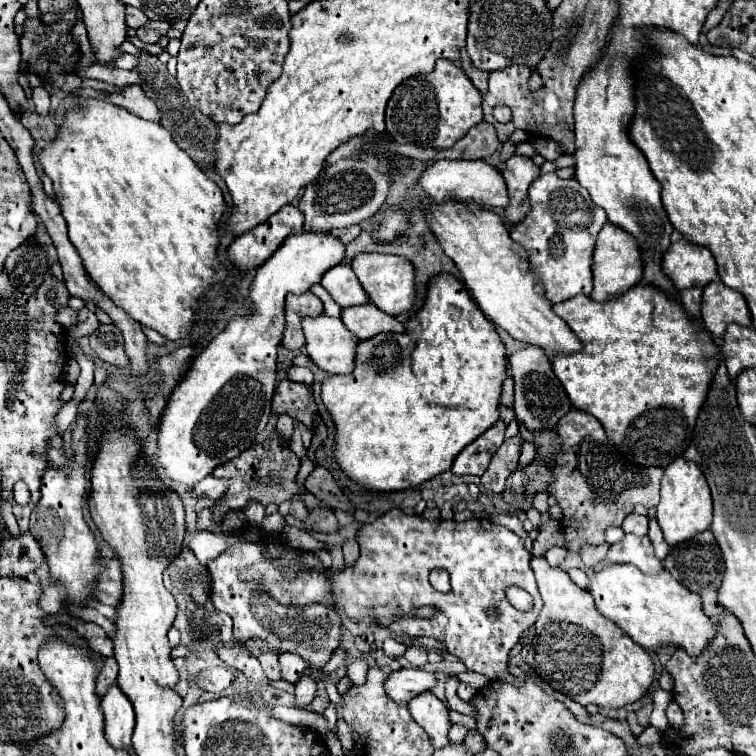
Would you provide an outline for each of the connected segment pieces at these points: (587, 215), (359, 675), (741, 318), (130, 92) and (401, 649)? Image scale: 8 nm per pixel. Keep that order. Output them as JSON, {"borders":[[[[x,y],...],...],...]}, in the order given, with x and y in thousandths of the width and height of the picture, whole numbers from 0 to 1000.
{"borders":[[[[720,230],[701,246],[704,278],[690,294],[677,296],[675,312],[696,328],[709,365],[717,368],[722,394],[730,402],[783,386],[783,336],[794,302],[802,296],[802,280],[786,272],[780,257],[765,238],[743,238],[735,230]]],[[[492,862],[476,868],[476,870],[468,870],[463,878],[460,878],[460,897],[468,902],[468,905],[479,905],[484,902],[484,889],[487,884],[492,881],[492,870],[489,870]]],[[[944,368],[929,389],[929,423],[931,431],[947,444],[955,447],[963,429],[974,426],[992,431],[992,410],[984,392],[968,381],[960,381],[952,368]]],[[[169,114],[164,122],[159,124],[143,124],[146,135],[153,138],[153,140],[161,140],[167,143],[169,148],[190,156],[190,159],[198,159],[198,161],[209,161],[212,164],[212,146],[206,143],[206,138],[193,130],[190,119],[185,114]]],[[[513,843],[507,851],[507,861],[513,868],[529,869],[534,866],[537,854],[534,852],[525,851],[520,844]]]]}

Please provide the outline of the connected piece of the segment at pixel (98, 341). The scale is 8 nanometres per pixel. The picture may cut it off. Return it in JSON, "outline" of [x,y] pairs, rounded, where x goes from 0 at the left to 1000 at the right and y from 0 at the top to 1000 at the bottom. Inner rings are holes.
{"outline":[[[135,429],[124,442],[119,442],[119,460],[130,474],[153,487],[169,484],[169,471],[164,466],[161,439],[151,429]]]}

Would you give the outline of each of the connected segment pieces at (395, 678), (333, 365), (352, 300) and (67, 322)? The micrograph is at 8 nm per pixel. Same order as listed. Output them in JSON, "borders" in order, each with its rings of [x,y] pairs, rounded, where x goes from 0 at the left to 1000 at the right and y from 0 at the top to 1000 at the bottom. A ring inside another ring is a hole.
{"borders":[[[[532,884],[532,886],[516,889],[516,894],[508,902],[508,910],[521,929],[537,931],[550,918],[574,910],[574,905],[577,905],[577,894],[571,889],[563,889],[556,884]]],[[[423,415],[399,423],[405,466],[410,476],[434,495],[463,495],[468,489],[474,447],[458,437],[450,421]]],[[[458,347],[437,354],[426,365],[423,376],[434,384],[434,389],[442,394],[442,399],[450,407],[474,405],[474,402],[484,402],[487,399],[484,386],[479,384],[471,362],[466,360],[466,354]]],[[[79,407],[77,410],[77,415],[74,415],[74,426],[79,429],[79,431],[85,431],[85,434],[93,434],[98,426],[101,426],[101,410],[95,410],[95,407]]]]}

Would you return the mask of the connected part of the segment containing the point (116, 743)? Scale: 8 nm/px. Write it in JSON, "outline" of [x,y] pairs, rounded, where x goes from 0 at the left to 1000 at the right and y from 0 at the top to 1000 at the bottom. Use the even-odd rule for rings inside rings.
{"outline":[[[151,905],[132,929],[138,942],[138,974],[151,989],[172,989],[177,966],[177,937],[164,915]]]}

